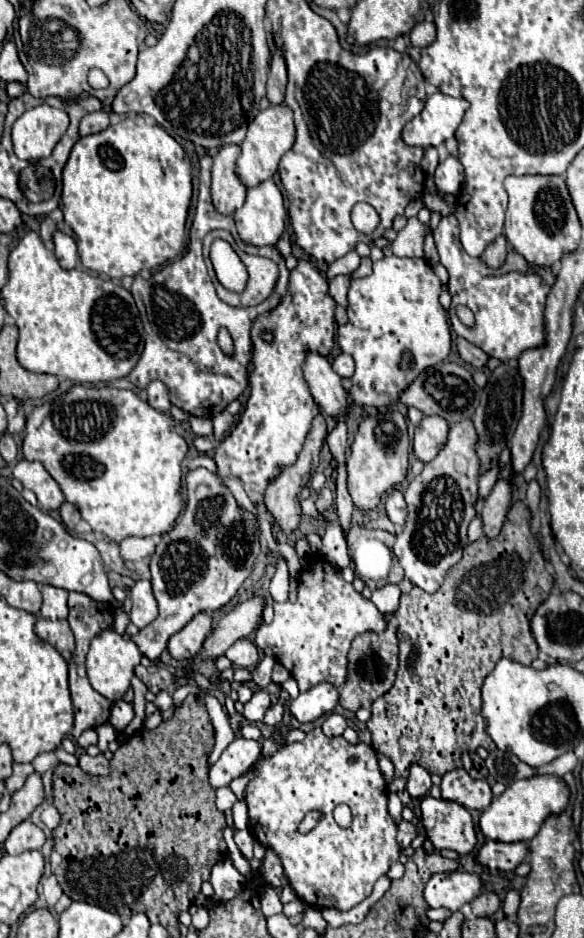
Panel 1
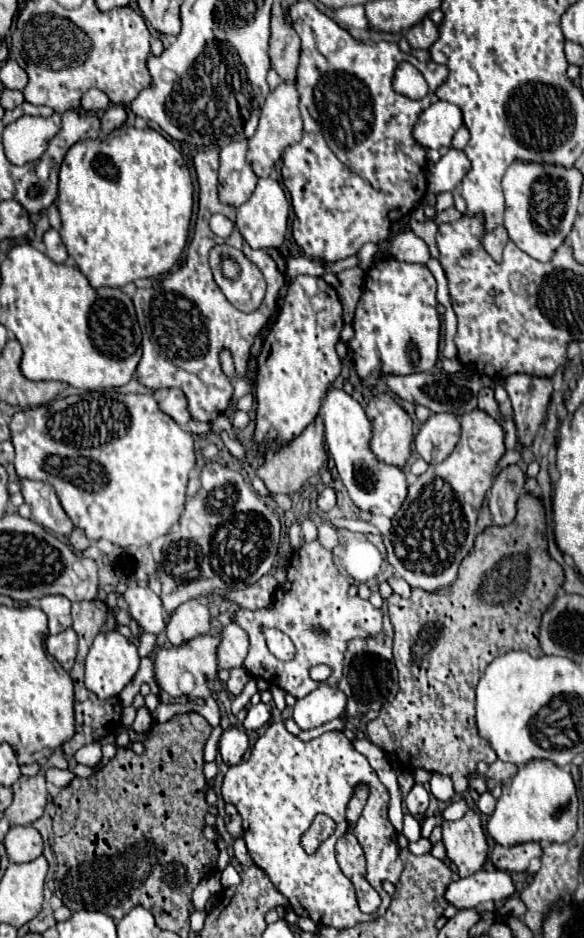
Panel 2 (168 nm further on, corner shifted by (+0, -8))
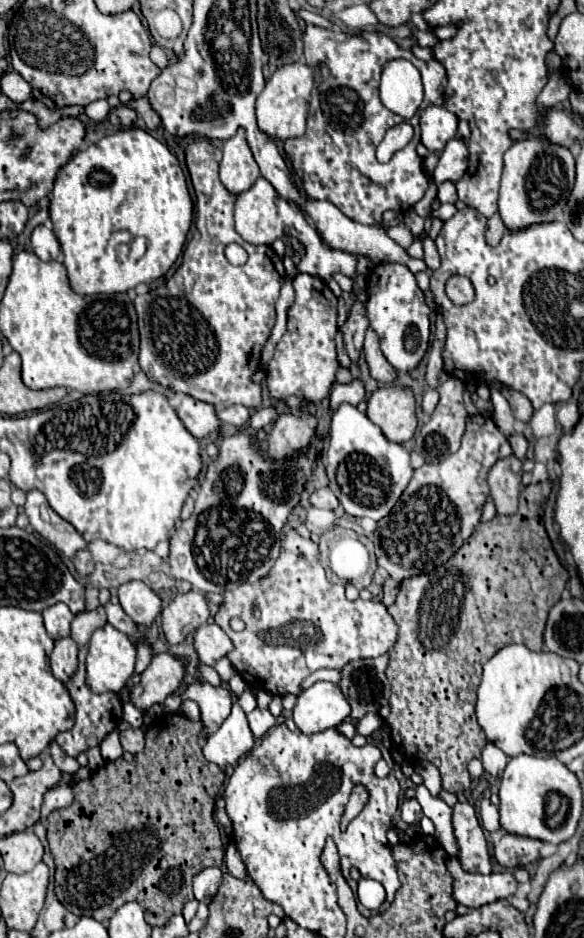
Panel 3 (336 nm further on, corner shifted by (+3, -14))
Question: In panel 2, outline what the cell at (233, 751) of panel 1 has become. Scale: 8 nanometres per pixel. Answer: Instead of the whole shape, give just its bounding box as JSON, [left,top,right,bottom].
[217,726,249,766]

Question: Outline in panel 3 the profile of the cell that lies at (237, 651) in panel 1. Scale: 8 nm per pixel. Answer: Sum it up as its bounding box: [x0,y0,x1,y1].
[194,624,234,666]

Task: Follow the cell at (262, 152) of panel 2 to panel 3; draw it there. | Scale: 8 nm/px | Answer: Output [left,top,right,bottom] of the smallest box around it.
[256,64,314,140]

